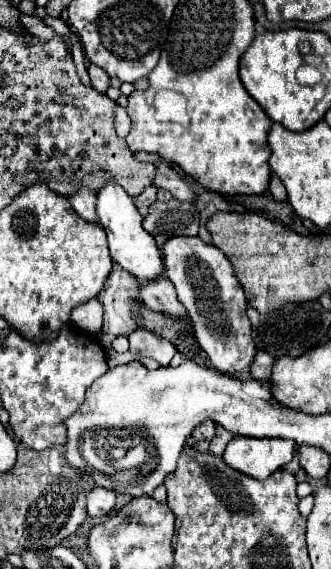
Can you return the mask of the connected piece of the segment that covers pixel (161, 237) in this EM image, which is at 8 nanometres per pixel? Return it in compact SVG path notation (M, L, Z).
M156 201L148 215L144 217L144 231L152 233L158 247L162 247L172 237L196 237L200 227L200 215L194 205L170 201Z

